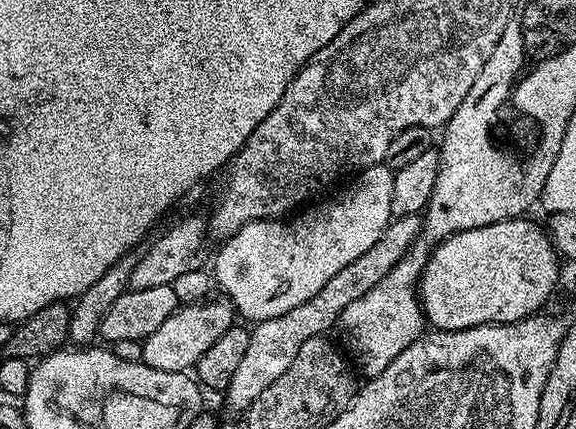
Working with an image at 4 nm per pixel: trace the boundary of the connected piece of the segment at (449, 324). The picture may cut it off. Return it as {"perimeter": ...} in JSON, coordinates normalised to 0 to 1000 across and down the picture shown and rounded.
{"perimeter":[[[920,508],[854,517],[854,527],[776,550],[766,569],[753,571],[726,664],[738,753],[762,774],[790,774],[842,755],[892,755],[911,737],[925,737],[969,662],[969,613],[972,599],[962,585],[953,543],[939,520],[925,522]]]}

